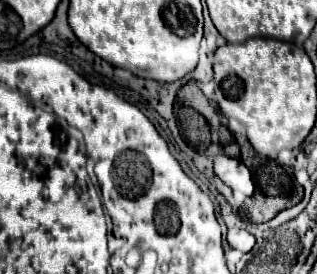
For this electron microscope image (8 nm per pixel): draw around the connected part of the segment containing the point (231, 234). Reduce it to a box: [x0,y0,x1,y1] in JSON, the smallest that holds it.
[228,229,256,253]

